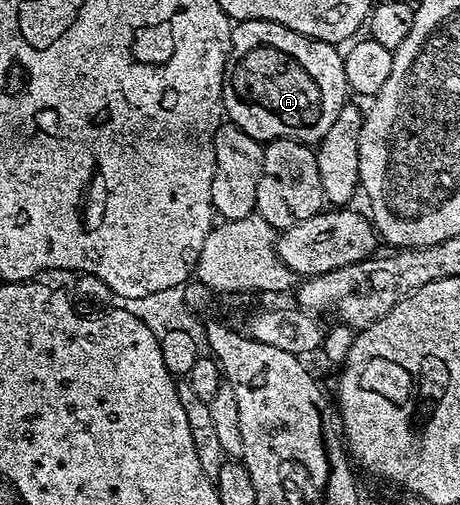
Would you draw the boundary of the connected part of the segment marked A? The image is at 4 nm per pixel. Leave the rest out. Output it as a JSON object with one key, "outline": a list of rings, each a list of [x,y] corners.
{"outline":[[[266,20],[237,22],[232,28],[228,63],[224,69],[224,108],[227,121],[254,141],[267,144],[279,138],[319,144],[330,132],[338,112],[346,104],[350,87],[344,71],[344,55],[333,43],[314,40]]]}

